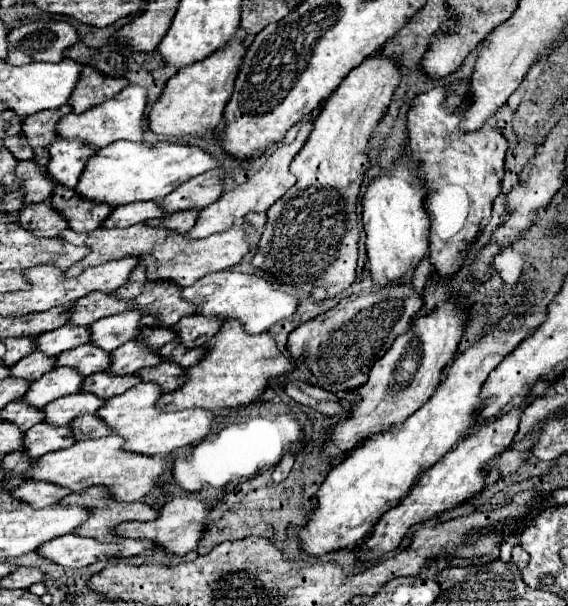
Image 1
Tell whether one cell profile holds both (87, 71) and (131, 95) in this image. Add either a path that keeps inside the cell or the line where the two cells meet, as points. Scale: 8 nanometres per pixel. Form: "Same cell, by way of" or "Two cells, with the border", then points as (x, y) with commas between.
Two cells, with the border (72, 113), (81, 114), (86, 112), (86, 110), (116, 96), (118, 92), (121, 92), (129, 84)

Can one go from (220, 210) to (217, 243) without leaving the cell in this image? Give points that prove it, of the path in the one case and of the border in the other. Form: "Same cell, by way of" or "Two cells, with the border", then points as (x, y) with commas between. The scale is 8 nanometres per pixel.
Two cells, with the border (185, 234), (190, 240), (204, 239), (212, 234), (225, 232), (225, 229), (230, 228), (235, 223), (242, 222)

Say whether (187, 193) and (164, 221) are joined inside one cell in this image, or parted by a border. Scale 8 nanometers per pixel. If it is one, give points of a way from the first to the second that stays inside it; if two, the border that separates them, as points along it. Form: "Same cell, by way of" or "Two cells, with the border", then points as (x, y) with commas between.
Two cells, with the border (163, 215), (188, 210), (199, 211)

